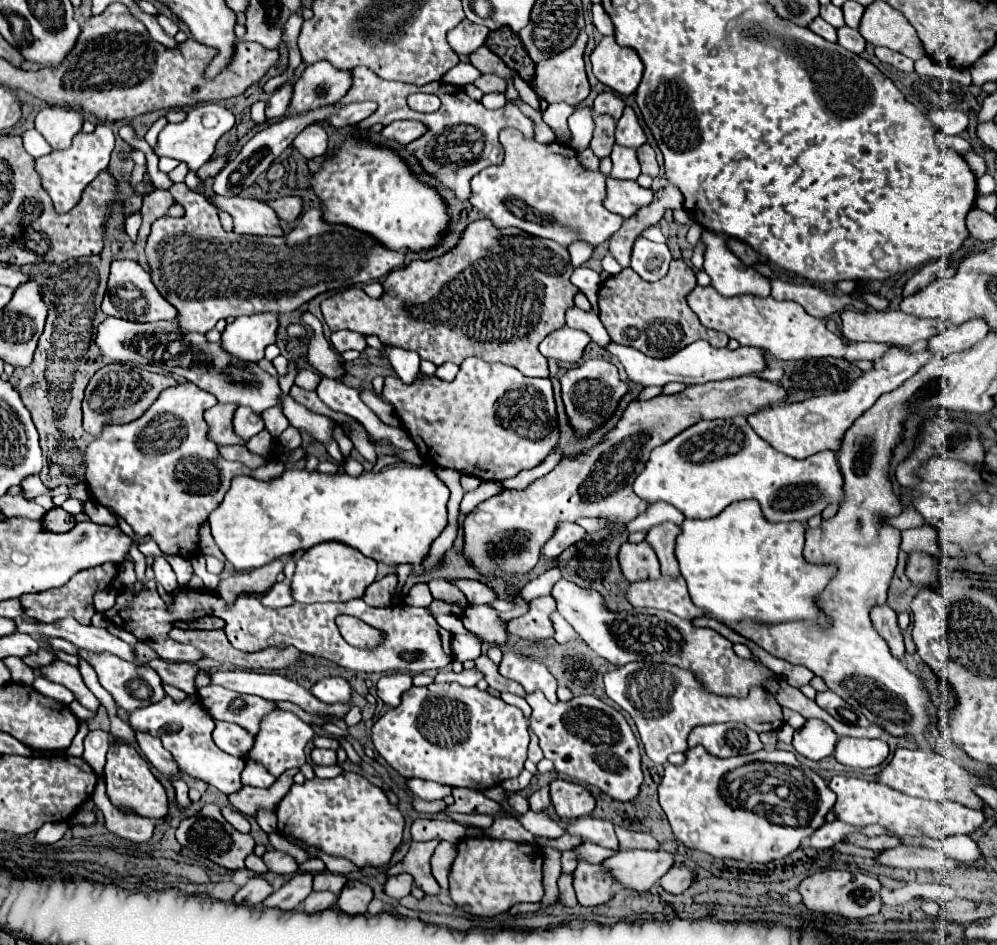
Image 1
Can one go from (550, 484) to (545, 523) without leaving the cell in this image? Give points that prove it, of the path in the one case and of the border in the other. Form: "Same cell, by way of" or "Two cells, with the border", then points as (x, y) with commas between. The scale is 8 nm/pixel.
Same cell, by way of (546, 505)

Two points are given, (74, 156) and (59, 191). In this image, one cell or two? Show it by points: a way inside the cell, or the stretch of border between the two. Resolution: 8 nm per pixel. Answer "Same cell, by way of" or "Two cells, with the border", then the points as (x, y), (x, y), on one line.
Same cell, by way of (66, 169)

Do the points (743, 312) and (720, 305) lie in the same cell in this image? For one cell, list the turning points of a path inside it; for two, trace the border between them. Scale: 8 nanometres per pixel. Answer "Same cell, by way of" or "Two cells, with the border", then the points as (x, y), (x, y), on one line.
Same cell, by way of (733, 304)

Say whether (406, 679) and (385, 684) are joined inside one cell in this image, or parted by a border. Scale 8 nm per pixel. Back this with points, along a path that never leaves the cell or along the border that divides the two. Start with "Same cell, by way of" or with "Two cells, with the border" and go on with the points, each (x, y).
Same cell, by way of (396, 682)

